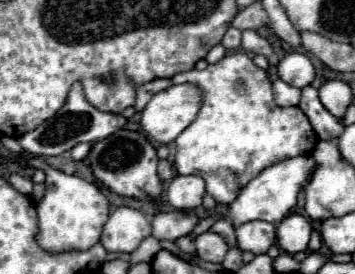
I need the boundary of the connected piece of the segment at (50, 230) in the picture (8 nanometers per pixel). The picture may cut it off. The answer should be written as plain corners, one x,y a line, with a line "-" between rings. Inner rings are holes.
23,155
28,165
41,169
46,174
46,194
40,200
38,208
38,244
48,252
66,252
66,250
88,250
92,248
102,234
102,228
110,214
108,198
100,192
96,184
82,180
80,176
68,176
60,170
50,167
44,159

